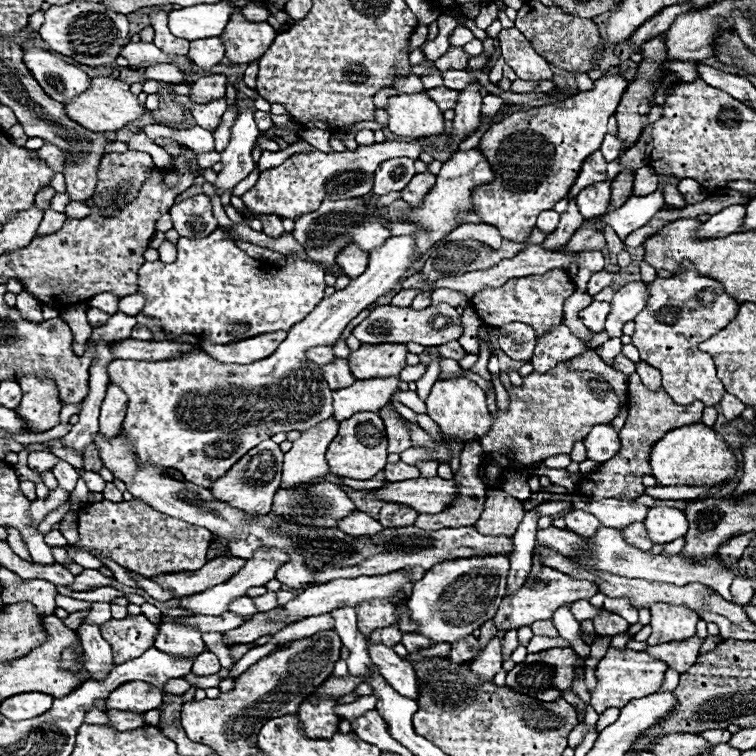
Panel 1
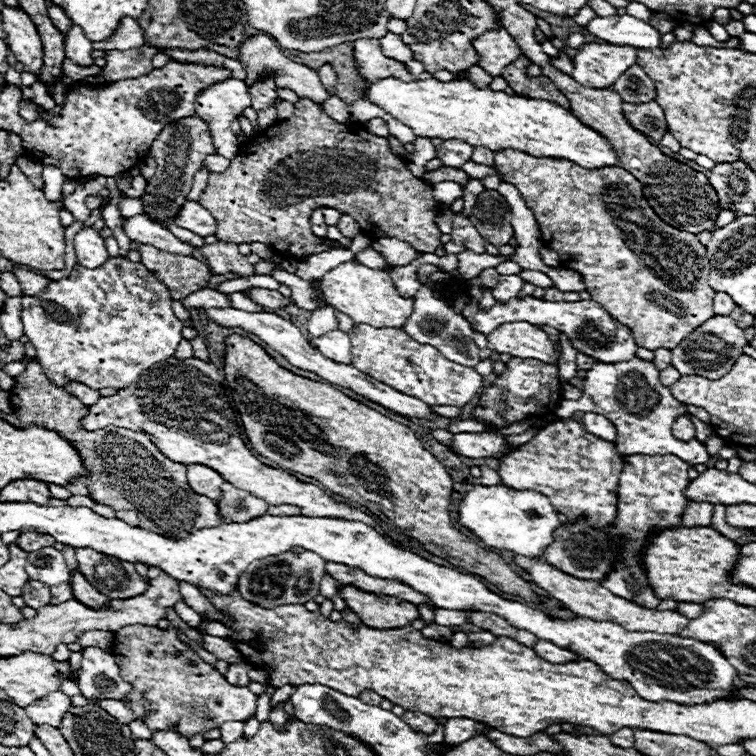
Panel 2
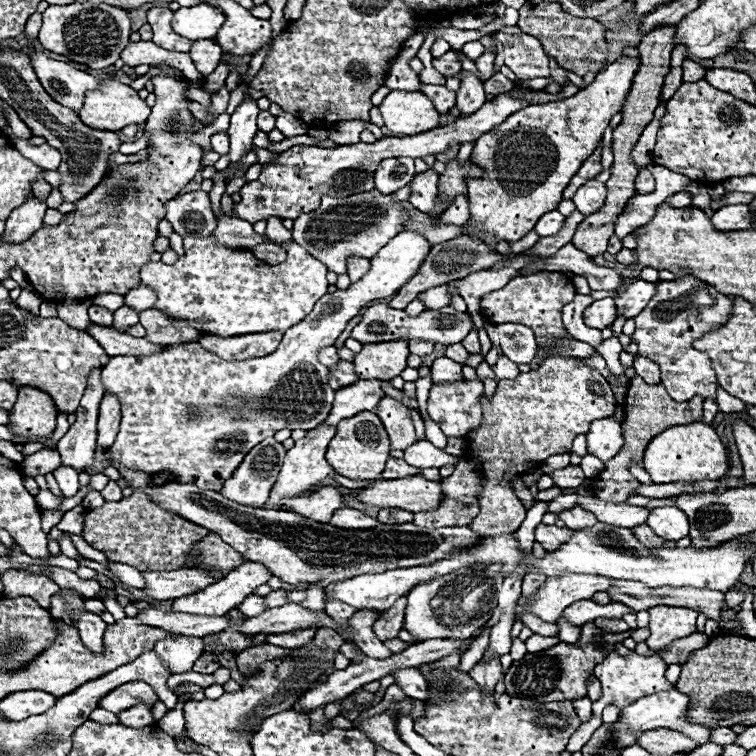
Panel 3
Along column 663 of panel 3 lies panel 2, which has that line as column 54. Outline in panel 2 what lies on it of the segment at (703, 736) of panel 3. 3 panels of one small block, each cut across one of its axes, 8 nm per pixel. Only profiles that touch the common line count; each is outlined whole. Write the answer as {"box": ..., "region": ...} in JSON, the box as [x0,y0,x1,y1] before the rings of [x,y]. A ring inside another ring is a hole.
{"box":[26,690,70,728],"region":[[[56,690],[54,694],[48,694],[26,706],[26,712],[34,720],[34,724],[48,724],[58,728],[68,708],[70,708],[70,698],[64,692]]]}

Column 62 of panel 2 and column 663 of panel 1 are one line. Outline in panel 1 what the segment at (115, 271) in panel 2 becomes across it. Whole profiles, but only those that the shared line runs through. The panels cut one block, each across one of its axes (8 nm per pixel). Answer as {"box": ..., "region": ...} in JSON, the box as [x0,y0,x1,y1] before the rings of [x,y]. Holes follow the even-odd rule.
{"box":[632,264,740,408],"region":[[[692,264],[674,272],[670,278],[656,278],[646,286],[650,296],[646,298],[644,310],[634,320],[636,332],[632,334],[632,344],[638,348],[640,360],[662,372],[662,386],[676,404],[688,406],[700,400],[706,406],[718,408],[726,390],[716,376],[712,358],[700,352],[698,344],[728,326],[728,322],[736,318],[740,302],[728,296],[720,282],[700,274]]]}

